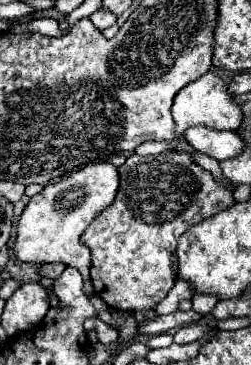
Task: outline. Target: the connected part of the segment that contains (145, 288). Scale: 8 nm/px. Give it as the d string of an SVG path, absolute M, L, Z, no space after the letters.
M162 152L154 156L132 154L118 168L118 172L120 190L116 194L116 200L92 220L82 240L86 246L90 246L92 252L90 278L96 294L114 310L140 312L154 308L174 286L176 268L172 264L172 256L176 254L178 236L210 214L218 214L232 206L234 196L230 188L224 188L220 182L214 180L212 172L198 166L188 152Z

